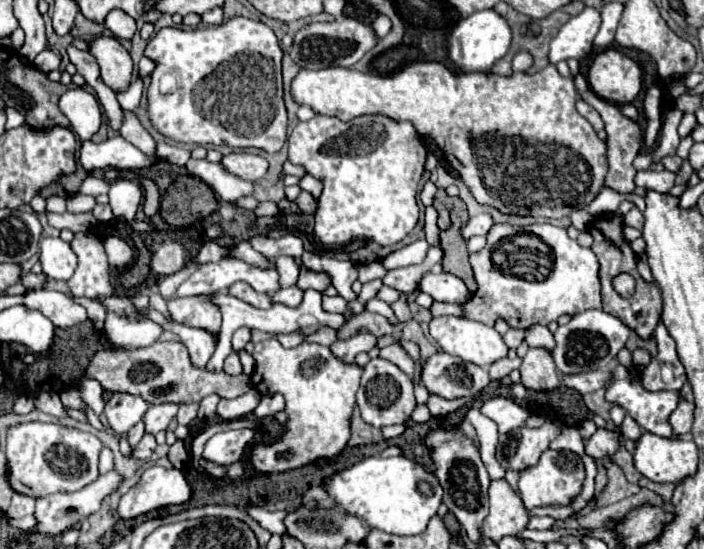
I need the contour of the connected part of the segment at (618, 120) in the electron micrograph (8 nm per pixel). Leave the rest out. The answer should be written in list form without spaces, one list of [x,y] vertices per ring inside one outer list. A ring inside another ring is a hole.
[[[583,74],[575,76],[575,88],[577,88],[579,96],[581,96],[587,104],[591,104],[591,106],[601,114],[601,118],[603,118],[603,122],[605,122],[605,132],[607,132],[607,160],[609,160],[609,172],[607,172],[607,176],[605,176],[605,188],[611,188],[611,190],[621,192],[621,194],[633,194],[633,190],[635,190],[633,178],[635,178],[635,174],[637,174],[637,170],[633,168],[633,158],[639,154],[641,138],[643,138],[643,132],[641,132],[639,124],[637,124],[635,120],[623,116],[615,104],[599,98],[599,96],[591,90],[591,86],[589,86],[589,82],[585,80]]]

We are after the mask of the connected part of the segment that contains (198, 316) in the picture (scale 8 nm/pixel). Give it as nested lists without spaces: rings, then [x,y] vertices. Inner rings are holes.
[[[187,296],[187,298],[169,298],[167,300],[169,318],[173,322],[203,328],[219,338],[221,314],[215,304],[209,302],[207,296]]]

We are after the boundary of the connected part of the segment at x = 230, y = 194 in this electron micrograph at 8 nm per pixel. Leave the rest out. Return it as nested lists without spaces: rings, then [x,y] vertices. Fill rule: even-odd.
[[[189,160],[187,170],[209,184],[225,202],[235,202],[241,196],[253,194],[253,184],[231,174],[221,162],[213,164],[207,160]]]

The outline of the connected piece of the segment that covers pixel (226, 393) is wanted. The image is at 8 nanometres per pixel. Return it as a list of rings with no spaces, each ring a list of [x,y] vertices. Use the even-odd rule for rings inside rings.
[[[155,342],[147,348],[133,352],[125,350],[99,350],[91,358],[87,370],[89,376],[101,382],[109,392],[127,392],[141,396],[149,404],[191,404],[201,402],[209,394],[219,394],[221,398],[237,398],[249,392],[249,376],[229,376],[227,372],[207,372],[205,368],[195,368],[189,362],[189,352],[181,342]]]

